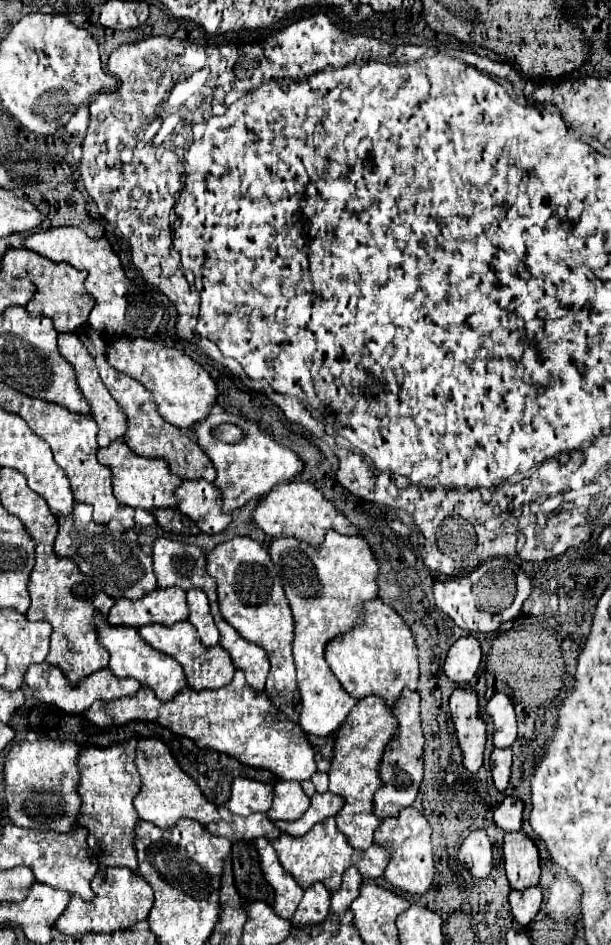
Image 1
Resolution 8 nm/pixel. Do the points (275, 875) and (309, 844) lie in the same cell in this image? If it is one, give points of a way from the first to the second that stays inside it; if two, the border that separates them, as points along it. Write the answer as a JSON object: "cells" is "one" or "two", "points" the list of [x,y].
{"cells":"two","points":[[272,841],[281,866],[304,889]]}

